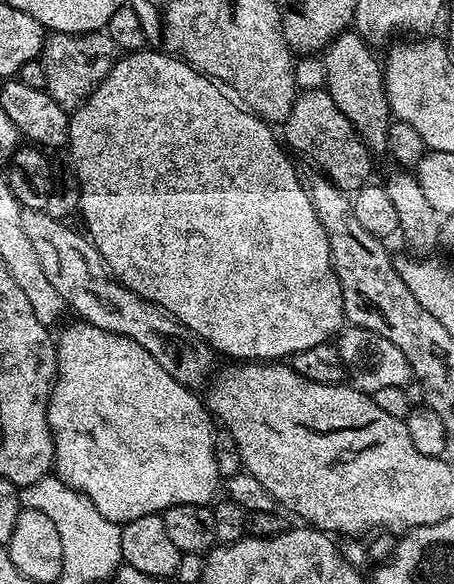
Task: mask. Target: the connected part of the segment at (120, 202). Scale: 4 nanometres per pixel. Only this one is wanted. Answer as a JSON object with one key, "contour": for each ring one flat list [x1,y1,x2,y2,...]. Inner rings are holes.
{"contour":[[152,47,121,56,106,79,100,81,87,101,68,118,66,149,72,152,72,168,76,170,76,177,80,181,78,213,84,216,83,228,108,264,113,277,139,297,145,297,166,310,170,316,177,317,186,328,211,345,217,354,236,357,232,359,240,363,268,363,273,359,291,358,293,353,306,351,306,347,318,347,331,342,341,332,346,321,344,296,336,268,332,265,328,236,310,203,302,177,296,174,291,159,287,157,289,154,277,130,275,133,268,125,271,124,265,118,257,117,251,109,245,109,239,100,229,96,211,77,200,73,180,58]]}

